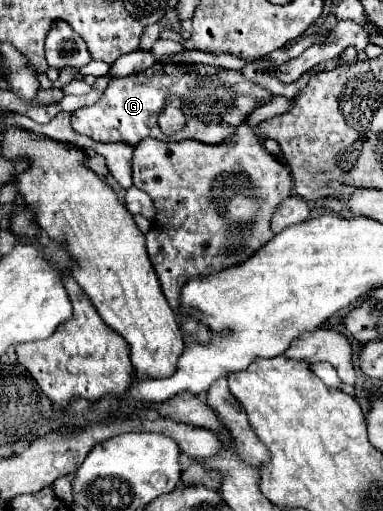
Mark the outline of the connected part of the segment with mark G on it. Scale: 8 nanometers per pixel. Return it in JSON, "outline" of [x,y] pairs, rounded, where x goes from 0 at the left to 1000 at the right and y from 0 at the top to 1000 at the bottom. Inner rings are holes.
{"outline":[[[410,125],[379,141],[337,145],[326,153],[295,153],[279,164],[269,188],[227,211],[206,211],[185,223],[185,247],[201,262],[227,262],[248,278],[332,278],[358,286],[373,270],[415,270],[410,243],[431,188],[462,184],[483,196],[488,247],[452,266],[452,274],[520,274],[535,282],[572,282],[598,270],[619,247],[661,219],[676,196],[702,200],[708,184],[634,153],[619,137],[582,137],[525,125]]]}

